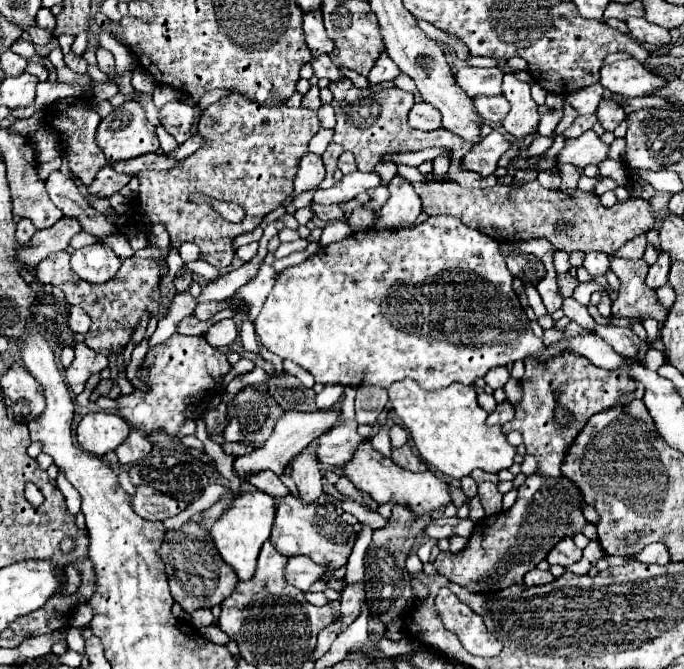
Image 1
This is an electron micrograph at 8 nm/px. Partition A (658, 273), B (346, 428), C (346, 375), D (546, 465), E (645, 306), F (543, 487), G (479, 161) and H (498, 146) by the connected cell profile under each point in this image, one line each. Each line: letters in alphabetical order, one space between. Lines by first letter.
A
B
C
D
E
F
G H

